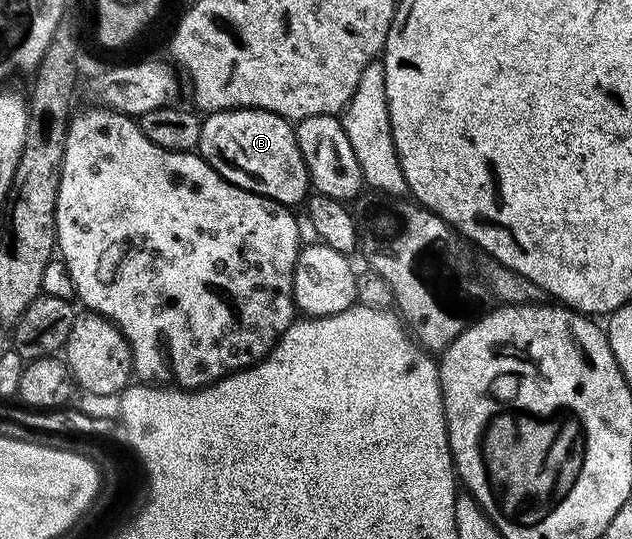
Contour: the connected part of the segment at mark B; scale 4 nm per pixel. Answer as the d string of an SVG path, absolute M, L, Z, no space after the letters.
M216 110L202 118L202 131L197 153L224 180L236 184L253 194L271 198L282 206L291 208L305 203L311 193L310 177L300 152L295 127L289 121L267 110Z

